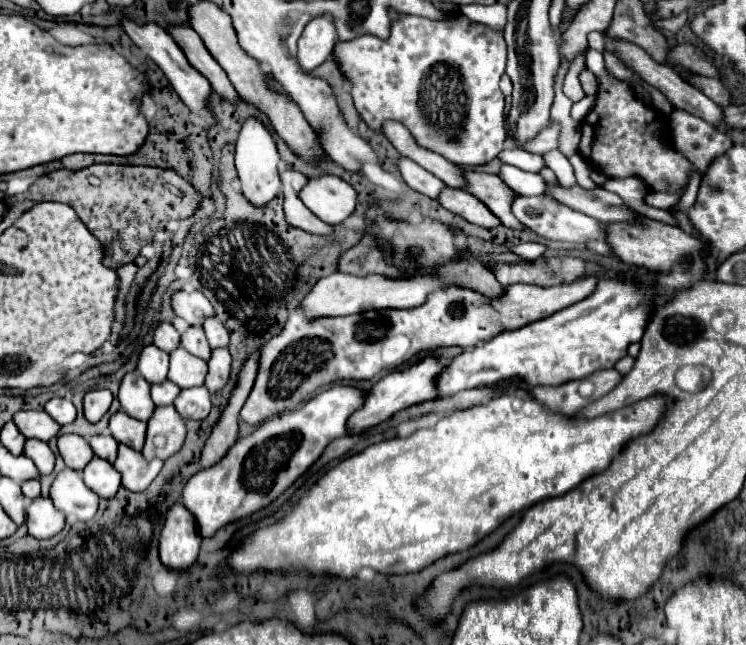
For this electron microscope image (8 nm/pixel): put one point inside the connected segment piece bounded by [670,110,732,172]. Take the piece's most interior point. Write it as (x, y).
(696, 141)

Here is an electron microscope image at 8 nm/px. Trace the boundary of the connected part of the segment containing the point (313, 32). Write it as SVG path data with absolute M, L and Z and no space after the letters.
M318 16L306 24L298 40L298 66L304 72L312 72L316 66L328 60L336 44L336 28L332 28L330 16Z

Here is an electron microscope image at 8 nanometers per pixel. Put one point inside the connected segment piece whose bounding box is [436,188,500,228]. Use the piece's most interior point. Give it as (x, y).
(457, 201)

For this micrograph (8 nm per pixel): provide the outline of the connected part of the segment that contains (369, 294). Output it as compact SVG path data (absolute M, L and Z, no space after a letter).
M334 272L330 276L320 278L312 290L300 300L298 308L304 312L306 320L318 320L326 316L350 316L368 310L386 310L386 308L416 308L424 304L428 292L450 288L450 284L440 284L438 276L426 276L416 280L388 280L384 276L366 276L360 280L358 276L342 276Z

